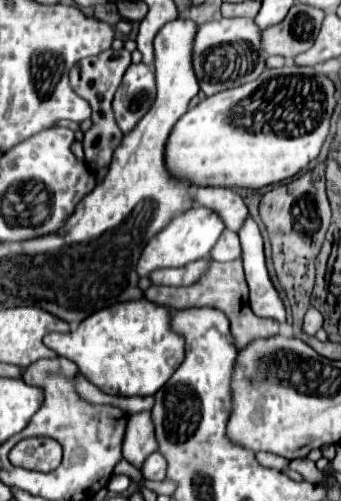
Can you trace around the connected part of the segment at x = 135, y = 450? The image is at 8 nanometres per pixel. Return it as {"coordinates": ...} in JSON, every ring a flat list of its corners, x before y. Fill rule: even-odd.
{"coordinates":[[141,411,129,417,125,441,123,441,123,457,137,469,145,463,145,459,157,451,155,425,151,419,151,411]]}

